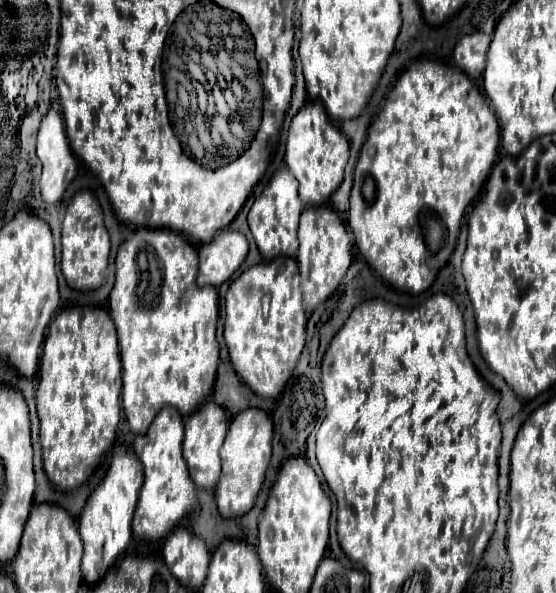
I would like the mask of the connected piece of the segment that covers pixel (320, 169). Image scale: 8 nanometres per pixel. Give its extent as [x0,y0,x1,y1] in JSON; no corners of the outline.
[286,101,348,207]

